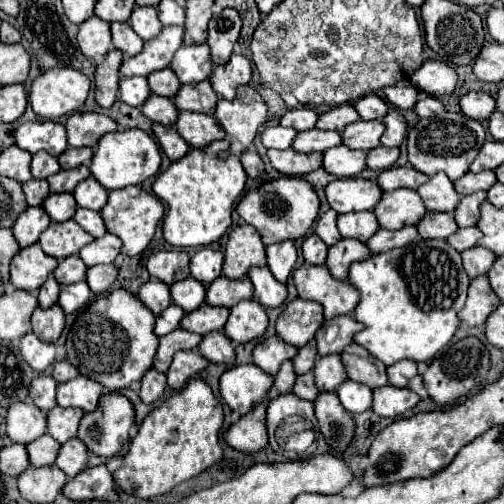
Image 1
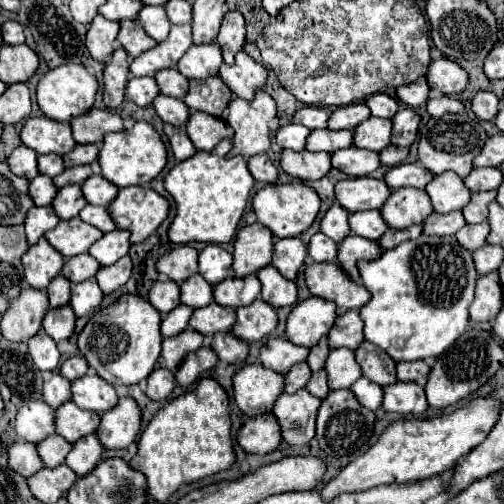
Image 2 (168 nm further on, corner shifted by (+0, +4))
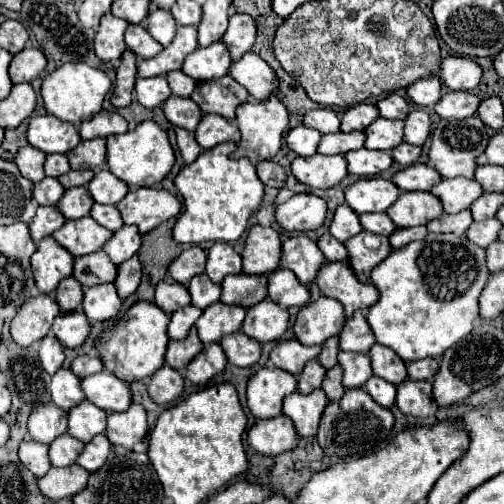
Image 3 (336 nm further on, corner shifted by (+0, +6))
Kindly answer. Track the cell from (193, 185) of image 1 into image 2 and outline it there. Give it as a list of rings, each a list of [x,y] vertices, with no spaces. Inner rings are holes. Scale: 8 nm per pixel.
[[[229,139],[222,140],[215,152],[196,152],[192,158],[178,162],[164,178],[164,188],[174,198],[176,216],[168,228],[168,238],[174,244],[188,242],[230,242],[242,218],[246,200],[254,186],[254,178],[240,156],[224,158],[232,149]]]

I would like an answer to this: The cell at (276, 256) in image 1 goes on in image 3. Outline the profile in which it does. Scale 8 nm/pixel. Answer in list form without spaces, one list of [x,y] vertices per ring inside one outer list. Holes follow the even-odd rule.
[[[292,236],[282,244],[282,268],[292,270],[302,284],[312,284],[320,266],[326,262],[324,254],[308,236]]]

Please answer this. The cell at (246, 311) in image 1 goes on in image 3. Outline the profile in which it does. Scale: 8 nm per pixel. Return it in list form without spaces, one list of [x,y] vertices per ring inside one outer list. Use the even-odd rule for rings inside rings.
[[[266,298],[248,310],[242,332],[260,342],[274,342],[284,336],[284,332],[288,330],[288,322],[288,310],[280,308],[278,304]]]

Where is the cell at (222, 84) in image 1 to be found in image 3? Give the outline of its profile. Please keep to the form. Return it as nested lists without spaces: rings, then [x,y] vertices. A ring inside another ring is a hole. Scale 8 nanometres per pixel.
[[[248,52],[242,56],[240,62],[234,62],[230,66],[230,76],[240,82],[252,98],[260,102],[278,88],[276,72],[254,52]]]

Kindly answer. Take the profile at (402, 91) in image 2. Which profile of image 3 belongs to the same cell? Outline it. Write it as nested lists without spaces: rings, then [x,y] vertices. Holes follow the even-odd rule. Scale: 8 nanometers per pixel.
[[[428,76],[412,84],[406,94],[418,106],[434,106],[442,98],[442,84],[436,76]]]

